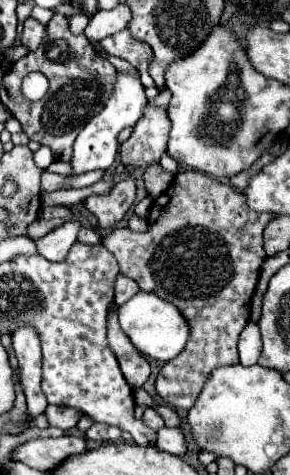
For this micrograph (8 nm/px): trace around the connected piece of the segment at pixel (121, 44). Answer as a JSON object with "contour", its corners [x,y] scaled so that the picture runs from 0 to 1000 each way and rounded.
{"contour":[[[421,63],[421,67],[400,67],[372,80],[359,80],[345,93],[372,114],[448,131],[483,152],[490,177],[503,185],[531,181],[531,168],[510,156],[510,135],[524,126],[524,105],[517,105],[517,97],[503,97],[503,88],[462,84],[441,63]]]}

